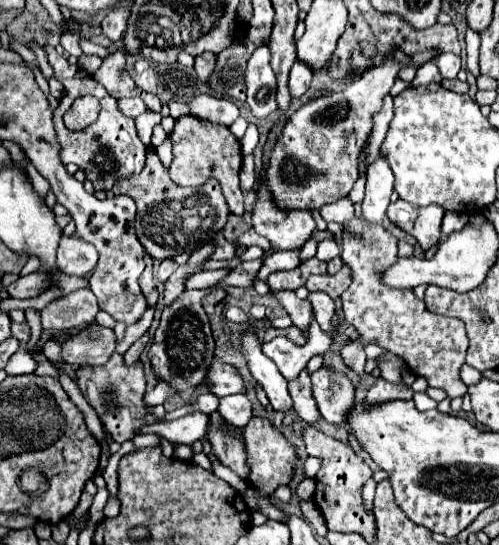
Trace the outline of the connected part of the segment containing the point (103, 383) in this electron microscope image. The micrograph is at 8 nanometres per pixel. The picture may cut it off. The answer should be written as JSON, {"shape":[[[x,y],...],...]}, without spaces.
{"shape":[[[112,353],[110,361],[106,365],[100,367],[92,367],[92,365],[84,365],[76,369],[76,383],[82,389],[86,401],[96,409],[104,429],[108,431],[108,435],[116,441],[116,443],[124,443],[124,441],[132,441],[136,437],[136,433],[144,427],[142,419],[146,415],[154,415],[158,421],[164,421],[164,407],[156,405],[156,407],[148,407],[144,403],[144,391],[146,391],[146,375],[144,375],[144,365],[142,361],[136,361],[134,365],[124,365],[124,355],[120,353]]]}

